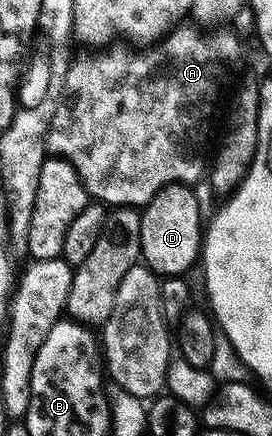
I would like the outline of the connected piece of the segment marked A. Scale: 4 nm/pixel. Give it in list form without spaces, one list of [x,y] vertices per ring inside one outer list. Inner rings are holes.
[[[185,23],[172,27],[150,46],[126,48],[126,43],[115,42],[72,59],[63,83],[64,97],[47,135],[47,150],[52,157],[71,163],[92,201],[104,206],[142,206],[165,186],[195,186],[202,176],[204,179],[209,168],[207,139],[211,136],[211,119],[223,96],[223,87],[239,68],[244,41],[227,26]]]

